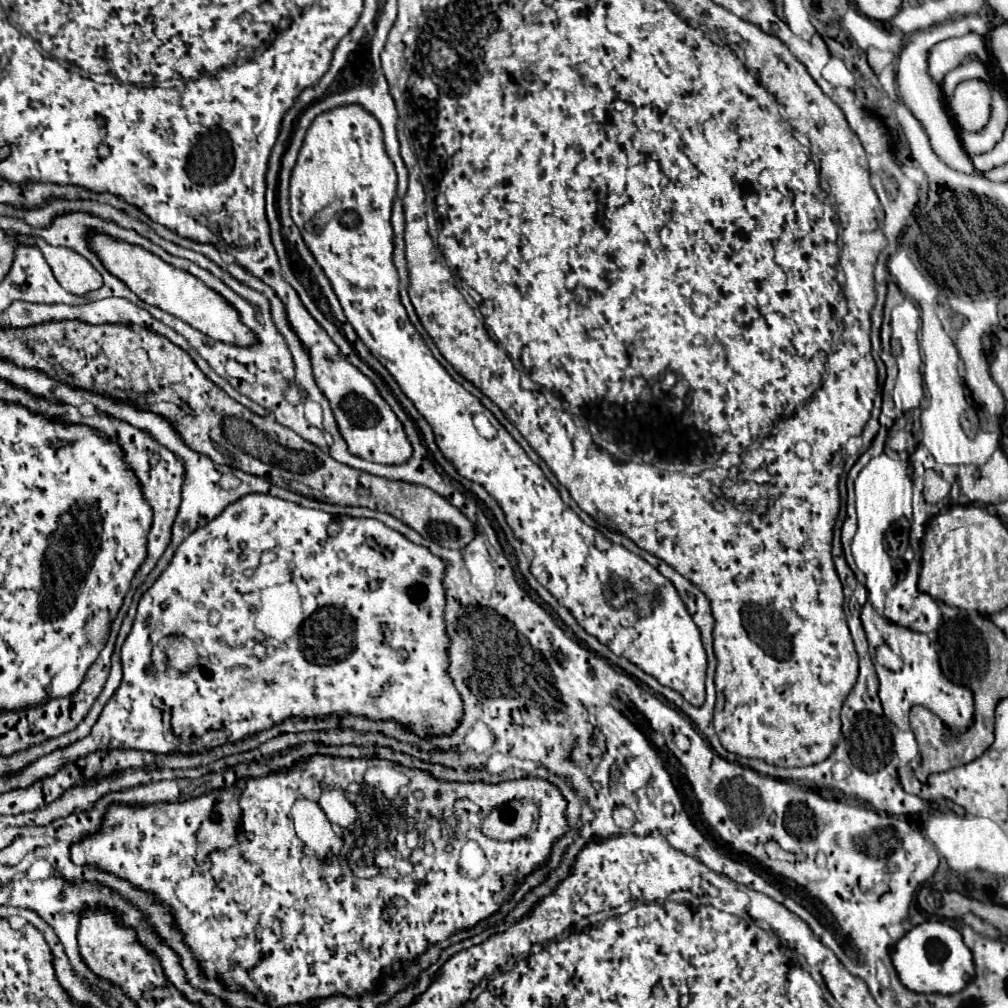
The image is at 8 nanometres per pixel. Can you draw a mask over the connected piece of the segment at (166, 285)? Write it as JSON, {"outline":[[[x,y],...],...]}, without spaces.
{"outline":[[[96,233],[90,237],[90,247],[98,253],[104,267],[112,275],[122,279],[144,303],[160,307],[162,311],[182,319],[184,323],[192,325],[194,329],[206,333],[208,337],[216,339],[216,341],[244,345],[244,347],[254,343],[254,335],[248,331],[246,325],[240,323],[238,311],[234,307],[230,307],[228,303],[224,303],[224,299],[216,291],[206,287],[194,275],[164,263],[160,257],[156,257],[136,245],[130,245],[124,241],[114,241],[112,237],[102,235],[102,233]]]}

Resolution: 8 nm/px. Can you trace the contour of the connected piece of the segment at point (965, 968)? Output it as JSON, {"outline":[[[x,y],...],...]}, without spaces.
{"outline":[[[924,921],[912,927],[896,945],[892,953],[896,973],[904,987],[916,993],[960,993],[974,973],[972,953],[962,941],[962,933],[942,921]]]}

